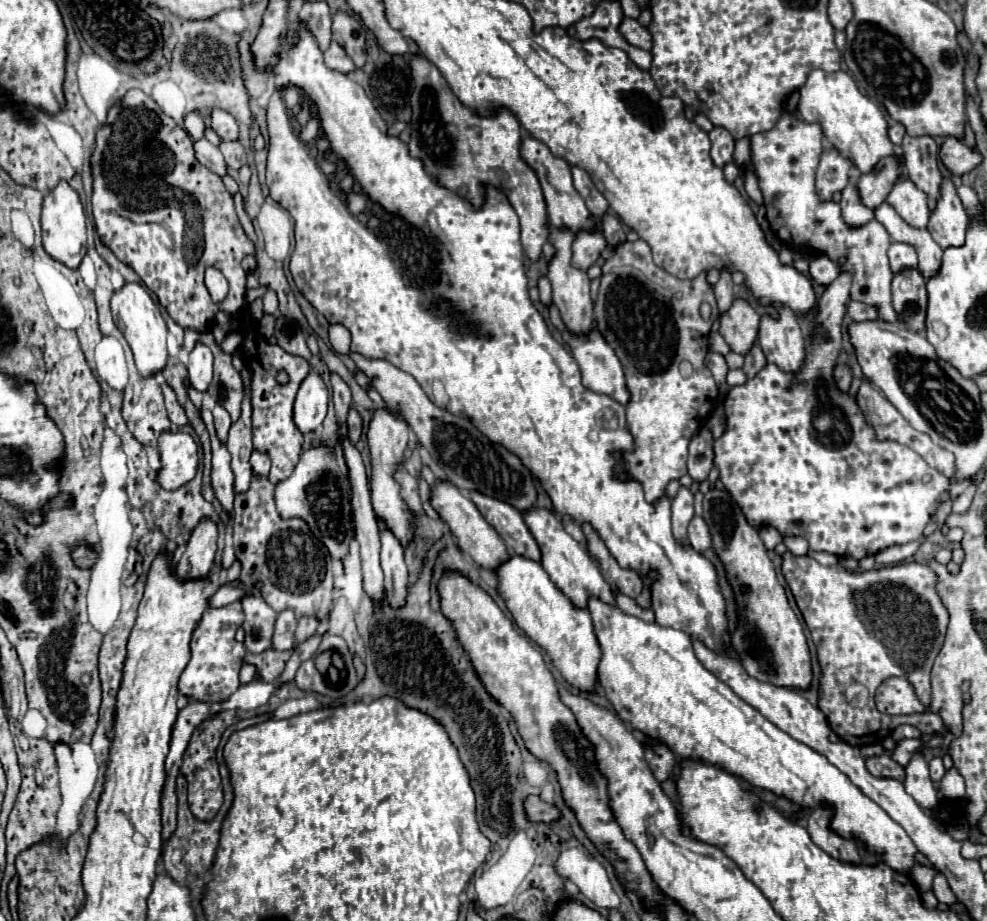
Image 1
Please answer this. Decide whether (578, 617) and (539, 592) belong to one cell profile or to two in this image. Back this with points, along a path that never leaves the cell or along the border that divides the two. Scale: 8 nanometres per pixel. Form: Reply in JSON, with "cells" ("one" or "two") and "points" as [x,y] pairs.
{"cells":"one","points":[[560,603]]}

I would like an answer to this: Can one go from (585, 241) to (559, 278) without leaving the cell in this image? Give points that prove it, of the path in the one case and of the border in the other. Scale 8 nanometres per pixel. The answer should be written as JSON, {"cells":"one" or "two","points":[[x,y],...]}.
{"cells":"two","points":[[575,233],[575,242],[572,244],[571,263],[572,266],[574,266],[574,268],[579,268],[580,270],[586,271]]}

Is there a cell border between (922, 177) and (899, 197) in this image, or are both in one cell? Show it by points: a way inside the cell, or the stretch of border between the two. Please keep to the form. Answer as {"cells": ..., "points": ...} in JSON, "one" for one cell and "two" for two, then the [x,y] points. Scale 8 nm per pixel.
{"cells":"two","points":[[907,179],[910,179],[916,185],[916,188],[919,188],[922,192],[926,193],[928,208],[931,211]]}

